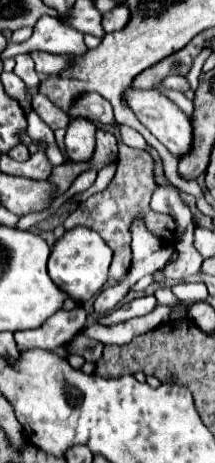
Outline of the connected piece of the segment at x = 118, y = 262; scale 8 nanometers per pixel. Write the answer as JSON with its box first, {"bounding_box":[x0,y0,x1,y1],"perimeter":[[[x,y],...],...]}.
{"bounding_box":[63,142,177,280],"perimeter":[[[119,142],[119,166],[117,166],[117,172],[115,172],[115,178],[111,180],[111,184],[103,192],[87,198],[83,204],[79,204],[77,210],[71,212],[69,218],[65,220],[63,226],[67,230],[75,228],[75,226],[93,228],[107,242],[107,246],[113,250],[109,280],[123,278],[127,274],[127,270],[131,268],[131,258],[133,258],[131,256],[131,224],[135,218],[141,216],[147,222],[149,232],[153,232],[161,240],[175,240],[175,226],[177,226],[175,220],[169,214],[151,210],[151,206],[149,206],[153,190],[157,190],[157,186],[159,184],[155,182],[151,154]]]}

